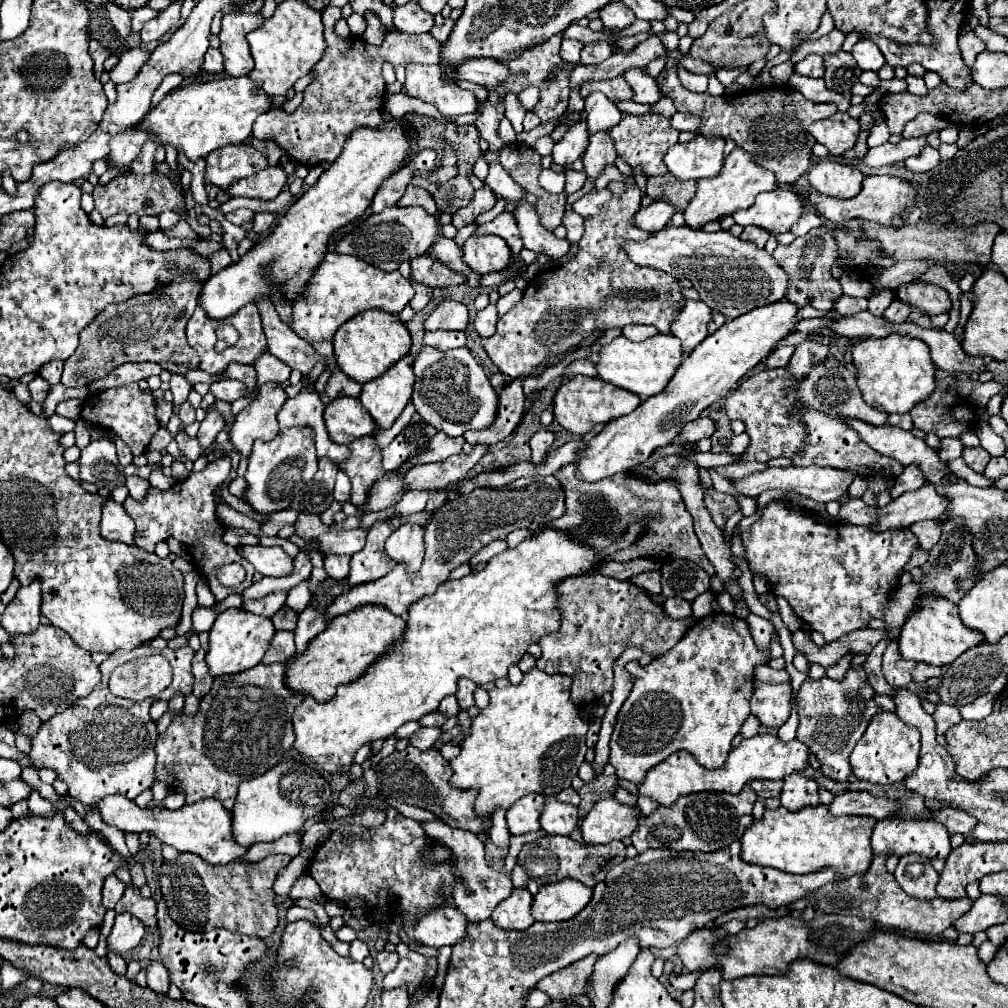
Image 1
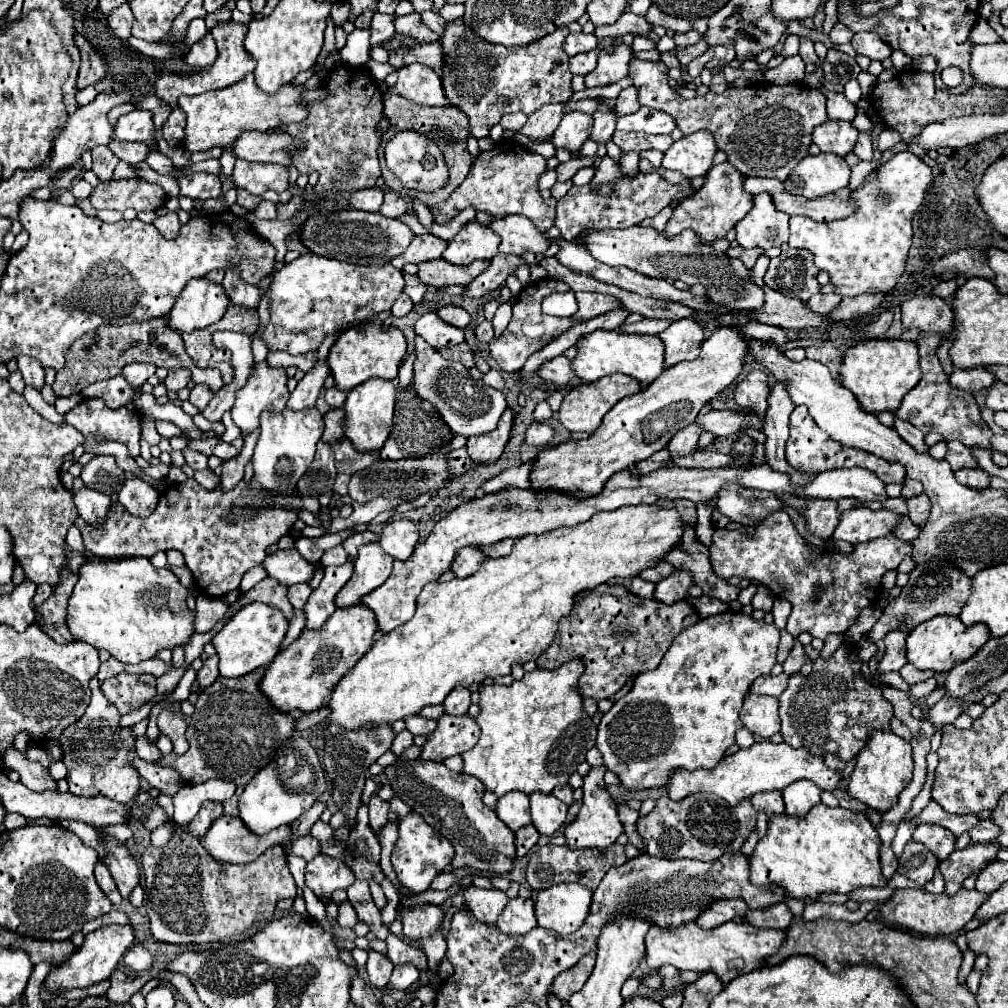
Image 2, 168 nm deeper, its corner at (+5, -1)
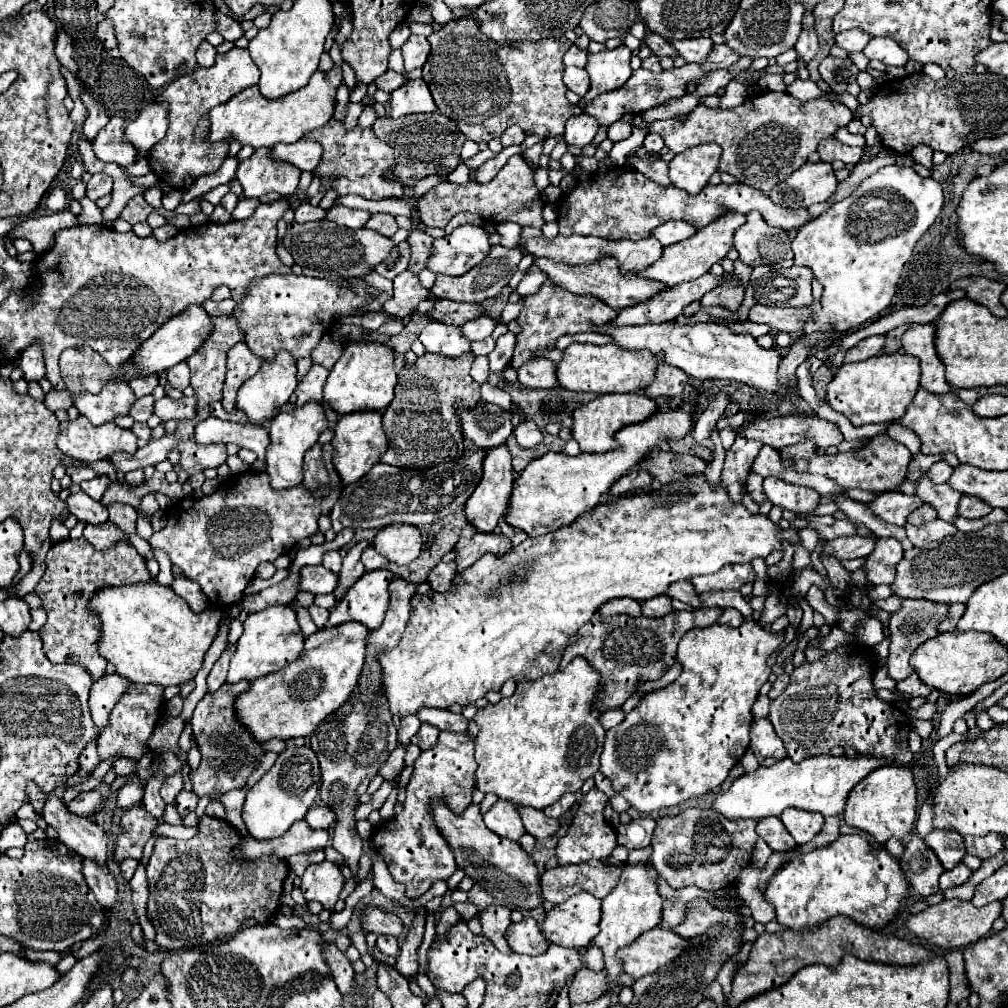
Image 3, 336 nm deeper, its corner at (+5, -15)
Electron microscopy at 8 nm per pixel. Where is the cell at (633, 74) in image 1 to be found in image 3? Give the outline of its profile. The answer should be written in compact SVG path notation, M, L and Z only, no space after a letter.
M618 120L618 122L614 122L614 124L608 128L608 138L610 138L612 142L620 142L620 140L628 138L630 134L632 134L632 126L630 126L628 122L624 122L624 120Z

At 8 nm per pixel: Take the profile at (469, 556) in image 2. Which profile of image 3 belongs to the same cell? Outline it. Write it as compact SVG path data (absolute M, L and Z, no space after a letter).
M440 562L430 570L428 582L434 592L448 592L454 586L456 574L456 562Z

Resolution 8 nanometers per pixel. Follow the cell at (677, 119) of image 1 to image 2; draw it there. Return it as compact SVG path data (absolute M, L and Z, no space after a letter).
M640 108L636 114L618 118L618 130L624 132L646 132L646 134L670 134L676 128L674 118L666 112Z

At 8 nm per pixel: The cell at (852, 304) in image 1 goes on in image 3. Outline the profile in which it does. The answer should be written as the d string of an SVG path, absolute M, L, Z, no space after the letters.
M756 304L750 314L748 314L748 320L750 322L764 322L768 324L774 332L794 332L794 334L800 334L804 324L808 322L808 318L812 316L814 312L810 308L784 308L784 310L772 310L772 308L766 308L762 304Z

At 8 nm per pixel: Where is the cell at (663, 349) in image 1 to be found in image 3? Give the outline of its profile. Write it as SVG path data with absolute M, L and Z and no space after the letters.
M570 344L564 350L558 368L558 382L568 390L584 390L594 394L606 392L642 392L652 380L658 366L658 358L648 350L626 350L618 344L596 346L596 344Z

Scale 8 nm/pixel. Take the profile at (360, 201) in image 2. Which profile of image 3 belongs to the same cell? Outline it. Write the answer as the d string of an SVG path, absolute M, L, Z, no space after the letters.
M334 206L326 212L326 218L340 224L340 226L346 226L346 228L352 228L352 230L358 230L362 228L368 220L370 220L370 212L368 210L354 210L354 208L346 208L346 206Z

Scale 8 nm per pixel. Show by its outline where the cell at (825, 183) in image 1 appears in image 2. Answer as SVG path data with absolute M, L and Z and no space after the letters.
M816 154L806 156L792 170L790 178L784 180L784 188L790 194L800 194L804 198L818 198L836 192L848 184L850 166L838 154Z

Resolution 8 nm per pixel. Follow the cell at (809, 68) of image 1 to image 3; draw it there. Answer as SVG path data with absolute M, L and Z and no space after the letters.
M802 30L798 42L796 42L796 52L798 52L798 58L804 60L804 62L810 62L816 52L818 52L818 38L816 38L816 32L814 30Z

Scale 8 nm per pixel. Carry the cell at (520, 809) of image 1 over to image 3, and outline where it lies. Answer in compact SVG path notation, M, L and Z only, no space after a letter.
M498 800L484 814L484 822L492 832L496 832L498 836L508 838L508 840L518 840L526 832L516 806L506 800Z

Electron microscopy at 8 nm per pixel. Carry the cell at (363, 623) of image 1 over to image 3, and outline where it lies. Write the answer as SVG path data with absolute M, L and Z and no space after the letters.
M358 622L316 630L306 638L298 660L262 680L254 680L250 690L238 696L238 716L242 724L246 724L246 728L254 732L254 738L262 742L270 738L292 740L298 736L310 736L356 688L366 658L366 636L368 628Z

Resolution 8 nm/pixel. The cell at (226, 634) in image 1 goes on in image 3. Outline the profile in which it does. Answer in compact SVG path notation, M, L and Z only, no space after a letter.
M268 606L262 612L254 612L244 622L244 632L236 644L236 652L230 660L230 670L226 682L236 684L240 680L258 680L266 674L278 672L286 664L294 662L300 656L304 646L304 638L300 626L296 622L296 612L288 606Z

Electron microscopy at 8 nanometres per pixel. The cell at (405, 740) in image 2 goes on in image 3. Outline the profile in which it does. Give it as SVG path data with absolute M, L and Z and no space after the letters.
M398 744L398 746L392 750L390 758L388 758L386 764L380 768L380 774L384 776L384 780L390 780L390 778L394 778L394 776L398 776L398 774L402 772L402 768L404 768L404 754L406 754L406 746L404 746L404 744Z

